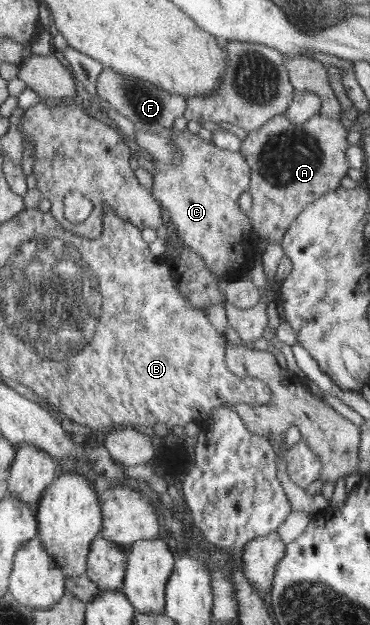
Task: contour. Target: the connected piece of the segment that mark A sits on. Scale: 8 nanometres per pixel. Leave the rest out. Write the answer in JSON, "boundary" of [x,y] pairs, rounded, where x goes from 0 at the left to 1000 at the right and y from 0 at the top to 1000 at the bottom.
{"boundary":[[[770,182],[754,184],[697,208],[673,210],[649,242],[678,262],[678,299],[670,307],[684,320],[673,342],[695,374],[719,381],[730,390],[762,392],[778,366],[838,325],[919,301],[919,291],[946,269],[935,253],[941,234],[941,208],[924,195],[865,182],[849,184],[822,198],[795,198]]]}

